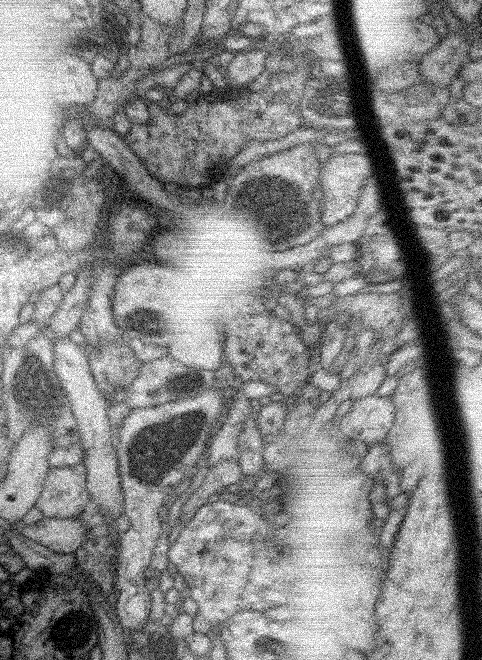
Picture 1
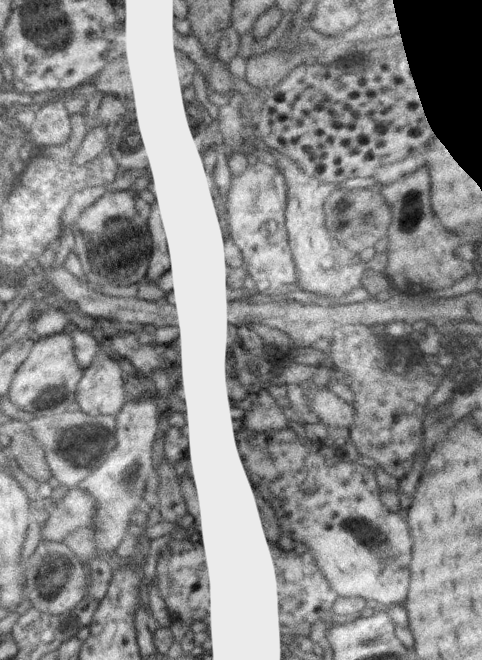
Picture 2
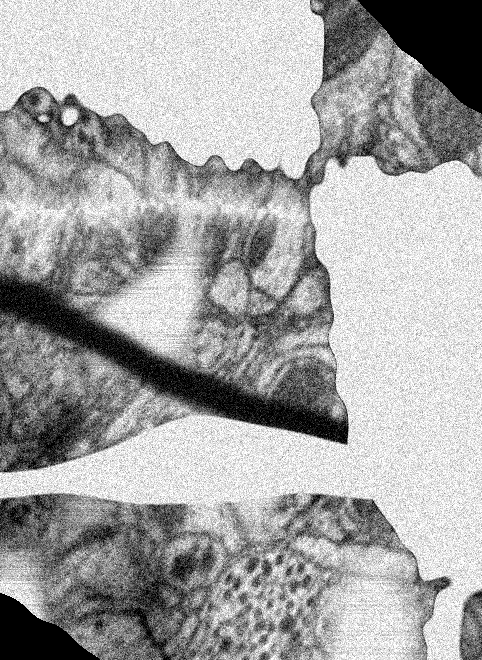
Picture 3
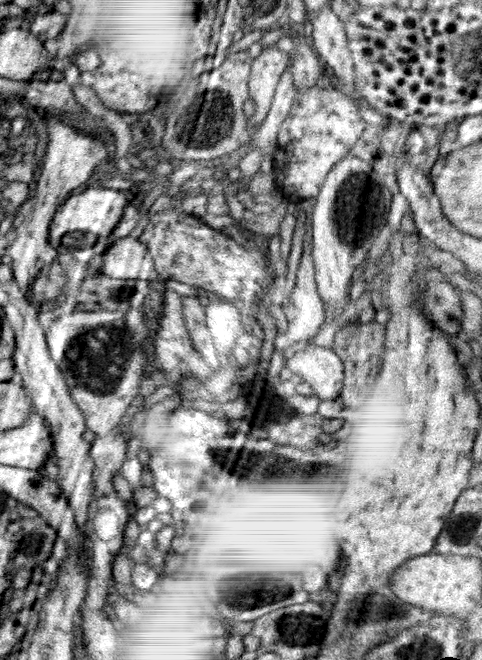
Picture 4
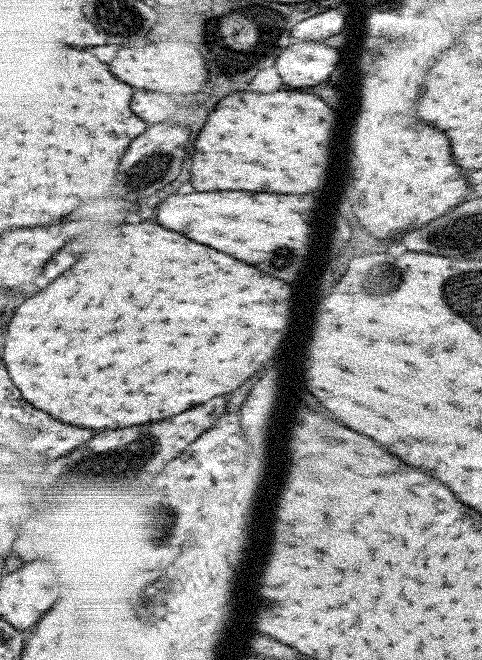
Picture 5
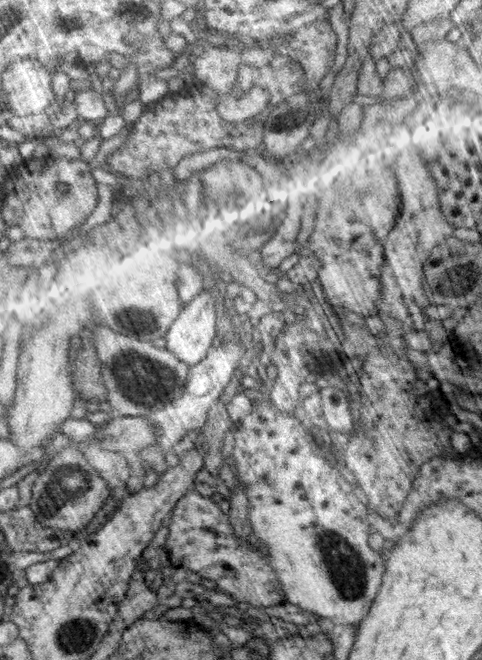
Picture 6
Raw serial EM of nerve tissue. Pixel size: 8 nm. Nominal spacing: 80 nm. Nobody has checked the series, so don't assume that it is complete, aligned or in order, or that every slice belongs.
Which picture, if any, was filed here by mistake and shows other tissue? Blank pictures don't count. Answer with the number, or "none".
5

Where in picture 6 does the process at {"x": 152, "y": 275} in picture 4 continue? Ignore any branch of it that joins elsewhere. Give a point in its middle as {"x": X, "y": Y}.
{"x": 191, "y": 337}

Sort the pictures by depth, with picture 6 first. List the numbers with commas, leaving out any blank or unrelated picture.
6, 2, 3, 1, 4

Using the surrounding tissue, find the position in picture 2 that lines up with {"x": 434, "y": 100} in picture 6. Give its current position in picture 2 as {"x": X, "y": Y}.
{"x": 293, "y": 73}

